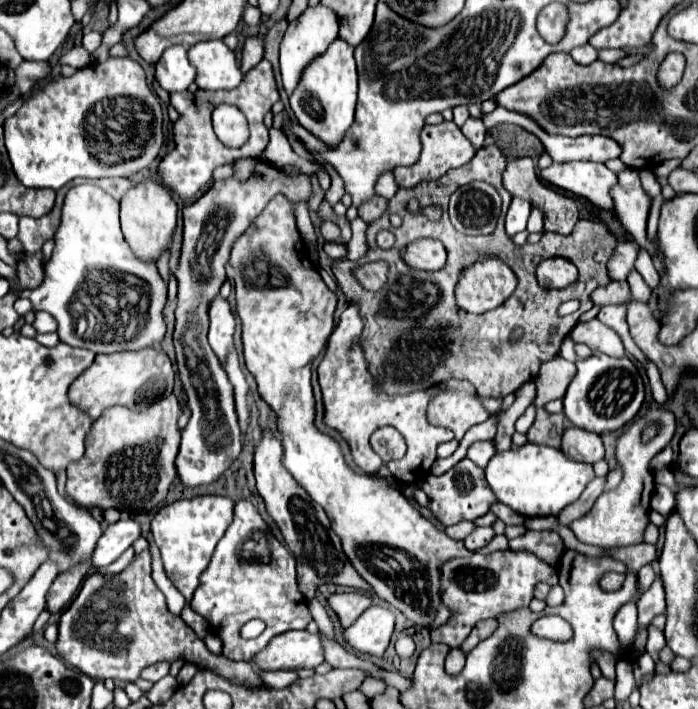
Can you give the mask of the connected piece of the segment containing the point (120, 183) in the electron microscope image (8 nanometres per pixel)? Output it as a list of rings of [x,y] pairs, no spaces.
[[[103,178],[103,180],[95,180],[95,184],[101,186],[103,190],[107,190],[117,202],[121,202],[121,198],[123,198],[123,194],[125,194],[127,190],[131,190],[131,188],[137,186],[137,184],[135,184],[133,180],[129,180],[129,178]]]

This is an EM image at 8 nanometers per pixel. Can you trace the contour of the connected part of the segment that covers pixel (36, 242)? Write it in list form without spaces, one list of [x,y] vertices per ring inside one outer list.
[[[75,180],[71,184],[67,184],[65,188],[61,188],[57,192],[57,200],[55,200],[55,206],[49,214],[41,216],[41,218],[29,218],[29,216],[23,216],[19,218],[19,234],[17,234],[17,240],[23,244],[23,254],[25,256],[33,256],[35,252],[41,250],[41,246],[53,238],[57,226],[59,226],[59,220],[61,220],[61,206],[63,206],[63,198],[67,194],[67,188],[73,186],[73,184],[81,184],[81,182],[89,182],[89,180]]]

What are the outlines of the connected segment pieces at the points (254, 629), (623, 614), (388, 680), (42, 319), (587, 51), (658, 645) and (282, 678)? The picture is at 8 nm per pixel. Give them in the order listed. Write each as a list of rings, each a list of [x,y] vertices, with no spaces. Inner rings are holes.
[[[249,620],[249,622],[241,628],[241,636],[243,636],[243,638],[257,638],[263,630],[265,630],[265,624],[263,624],[261,620]]]
[[[637,596],[627,602],[625,606],[621,606],[621,610],[617,612],[615,620],[613,620],[613,626],[615,626],[615,632],[619,636],[619,644],[621,644],[621,650],[627,650],[633,640],[635,640],[635,634],[637,634]]]
[[[379,670],[379,678],[387,686],[393,686],[393,688],[399,688],[399,690],[407,690],[411,686],[411,680],[403,678],[399,672],[391,672],[391,670]]]
[[[37,314],[35,322],[33,322],[33,328],[35,328],[39,334],[57,332],[57,324],[55,324],[55,318],[53,318],[51,314]]]
[[[583,44],[583,46],[577,46],[573,48],[571,52],[571,58],[579,64],[589,64],[589,62],[595,62],[597,60],[597,50],[591,46],[591,44]]]
[[[651,626],[647,630],[647,652],[653,656],[653,660],[657,660],[657,652],[665,646],[665,638],[663,632],[659,632],[657,626]]]
[[[277,670],[277,672],[257,672],[263,684],[269,684],[273,688],[285,688],[287,684],[293,684],[297,680],[295,672],[285,672],[285,670]]]

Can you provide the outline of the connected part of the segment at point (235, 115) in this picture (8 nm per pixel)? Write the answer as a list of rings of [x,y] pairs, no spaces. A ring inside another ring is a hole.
[[[221,104],[212,112],[212,125],[216,136],[225,146],[239,148],[243,142],[247,142],[249,128],[243,112],[239,108]]]

